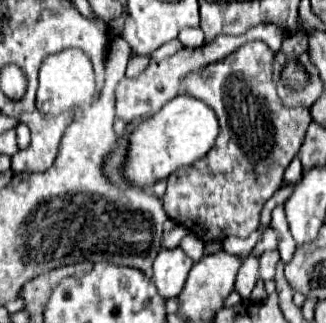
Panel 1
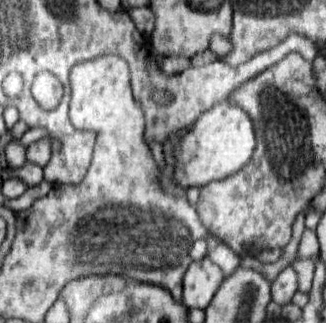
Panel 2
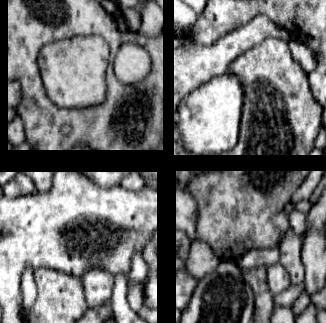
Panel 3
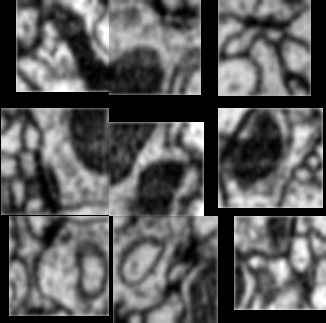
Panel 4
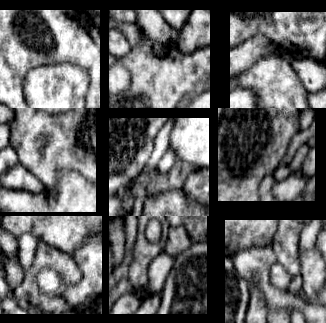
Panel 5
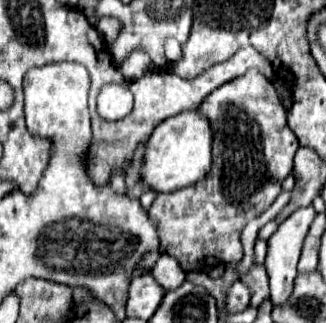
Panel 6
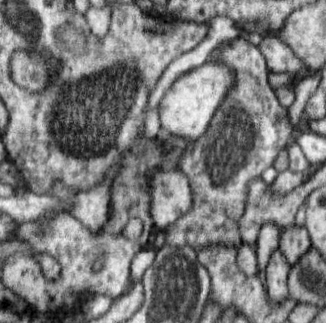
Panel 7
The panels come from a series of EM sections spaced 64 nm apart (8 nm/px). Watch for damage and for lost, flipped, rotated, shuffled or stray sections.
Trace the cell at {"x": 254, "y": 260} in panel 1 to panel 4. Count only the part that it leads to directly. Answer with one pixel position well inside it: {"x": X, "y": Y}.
{"x": 300, "y": 256}

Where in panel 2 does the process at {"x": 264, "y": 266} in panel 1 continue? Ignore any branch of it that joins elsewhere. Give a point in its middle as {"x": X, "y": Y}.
{"x": 306, "y": 268}

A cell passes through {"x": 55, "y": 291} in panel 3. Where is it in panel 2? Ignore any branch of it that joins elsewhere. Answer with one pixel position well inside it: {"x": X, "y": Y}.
{"x": 81, "y": 293}

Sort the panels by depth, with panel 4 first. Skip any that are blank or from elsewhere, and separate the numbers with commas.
4, 7, 5, 3, 6, 2, 1

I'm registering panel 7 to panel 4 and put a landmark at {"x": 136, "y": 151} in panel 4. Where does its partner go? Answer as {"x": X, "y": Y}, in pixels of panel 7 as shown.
{"x": 120, "y": 126}

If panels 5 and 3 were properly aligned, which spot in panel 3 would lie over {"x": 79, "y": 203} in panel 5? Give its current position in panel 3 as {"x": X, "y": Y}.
{"x": 86, "y": 217}

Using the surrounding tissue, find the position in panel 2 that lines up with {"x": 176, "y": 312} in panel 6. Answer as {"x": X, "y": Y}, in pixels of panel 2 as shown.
{"x": 231, "y": 300}

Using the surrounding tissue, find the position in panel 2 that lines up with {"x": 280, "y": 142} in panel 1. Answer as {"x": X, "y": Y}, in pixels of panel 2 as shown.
{"x": 313, "y": 154}

